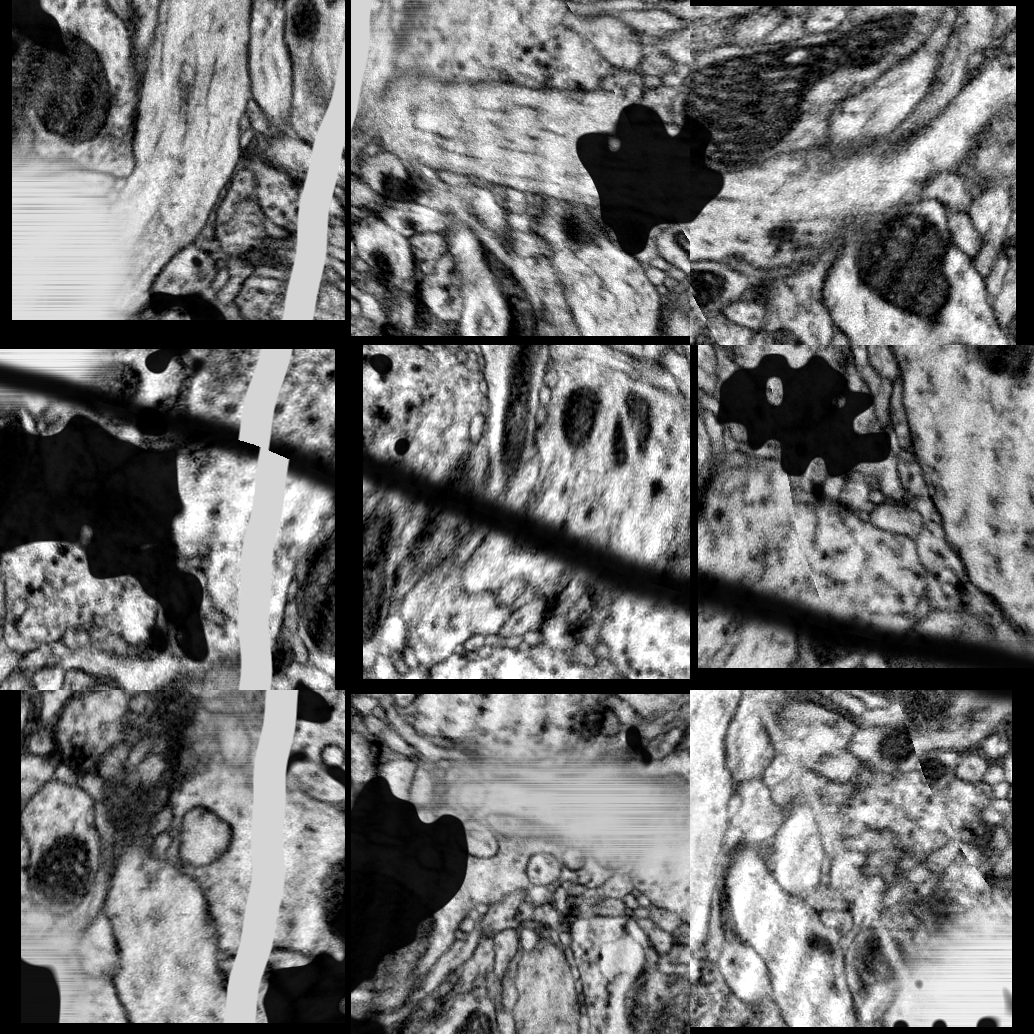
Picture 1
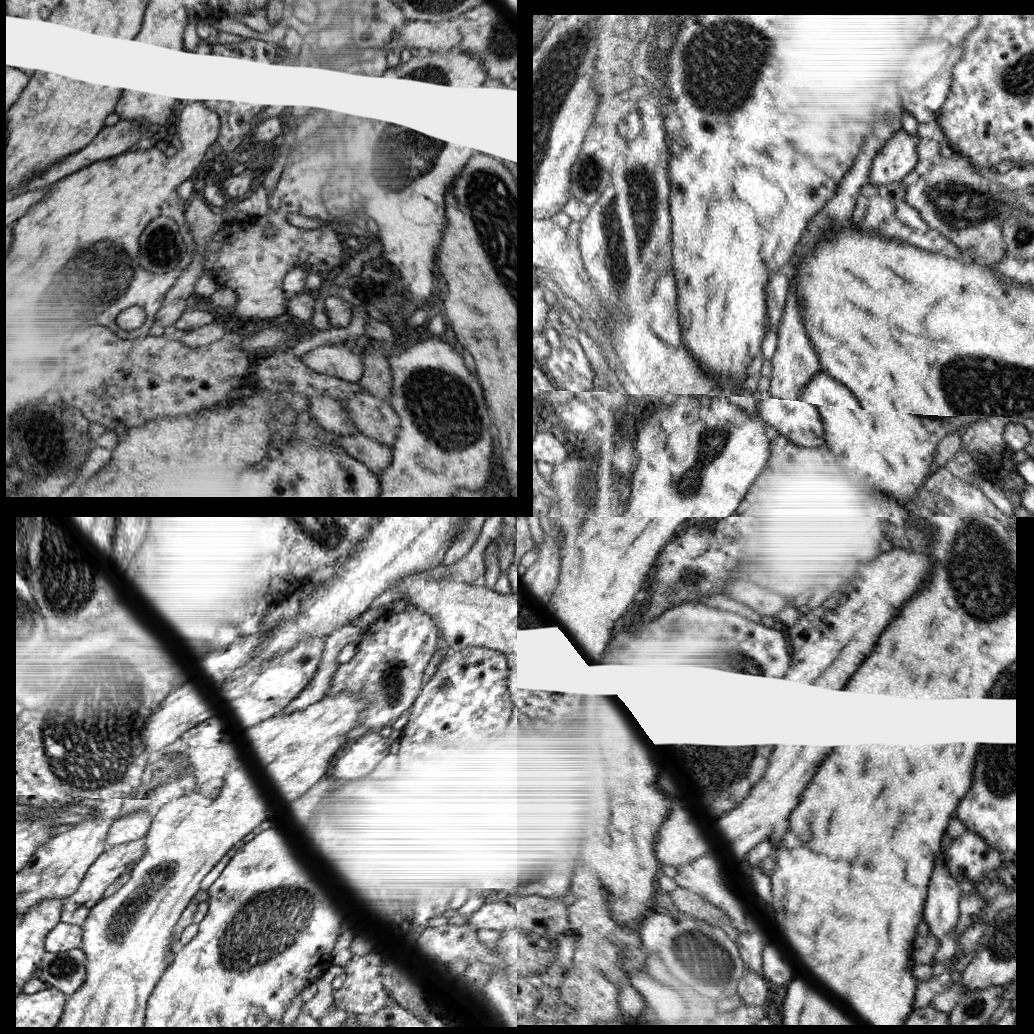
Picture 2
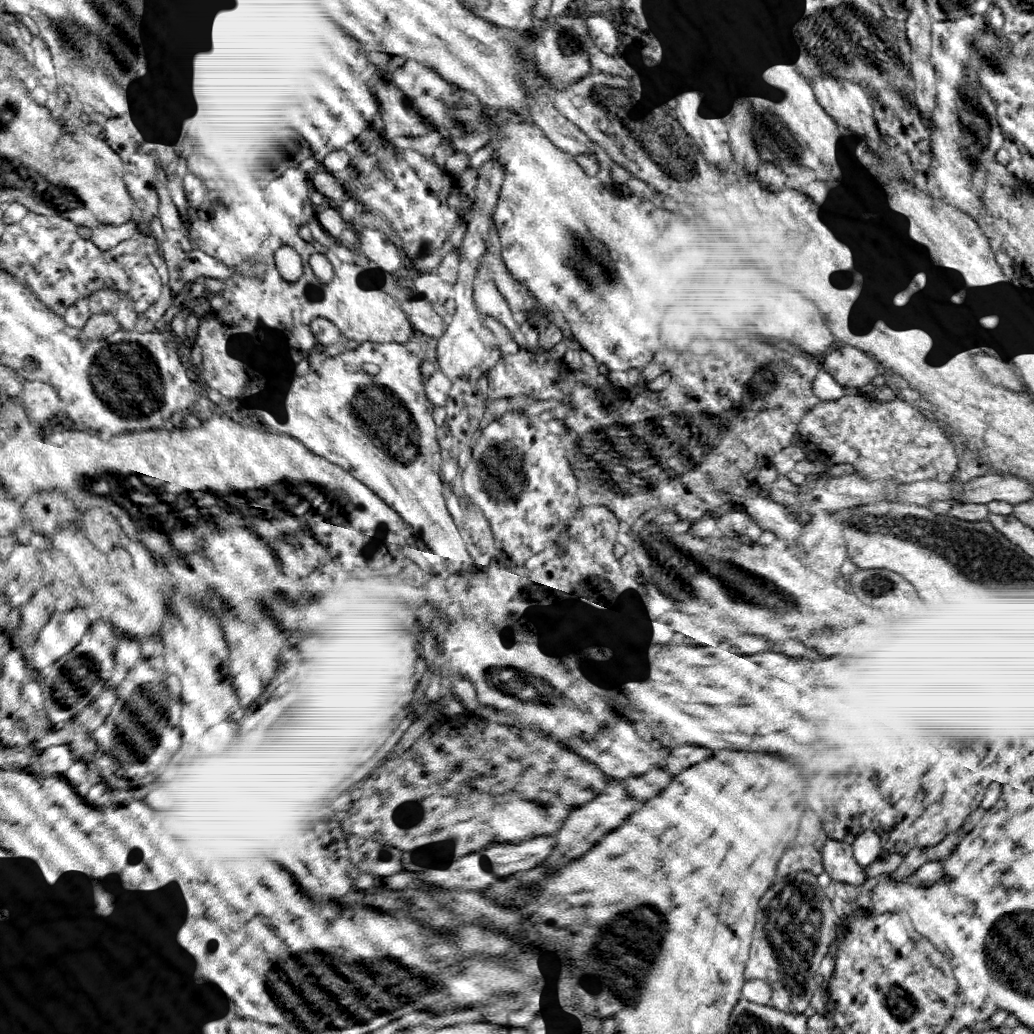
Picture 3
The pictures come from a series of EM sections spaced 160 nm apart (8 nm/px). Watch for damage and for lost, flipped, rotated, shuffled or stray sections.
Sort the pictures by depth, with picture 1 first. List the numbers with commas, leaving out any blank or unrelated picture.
1, 3, 2

